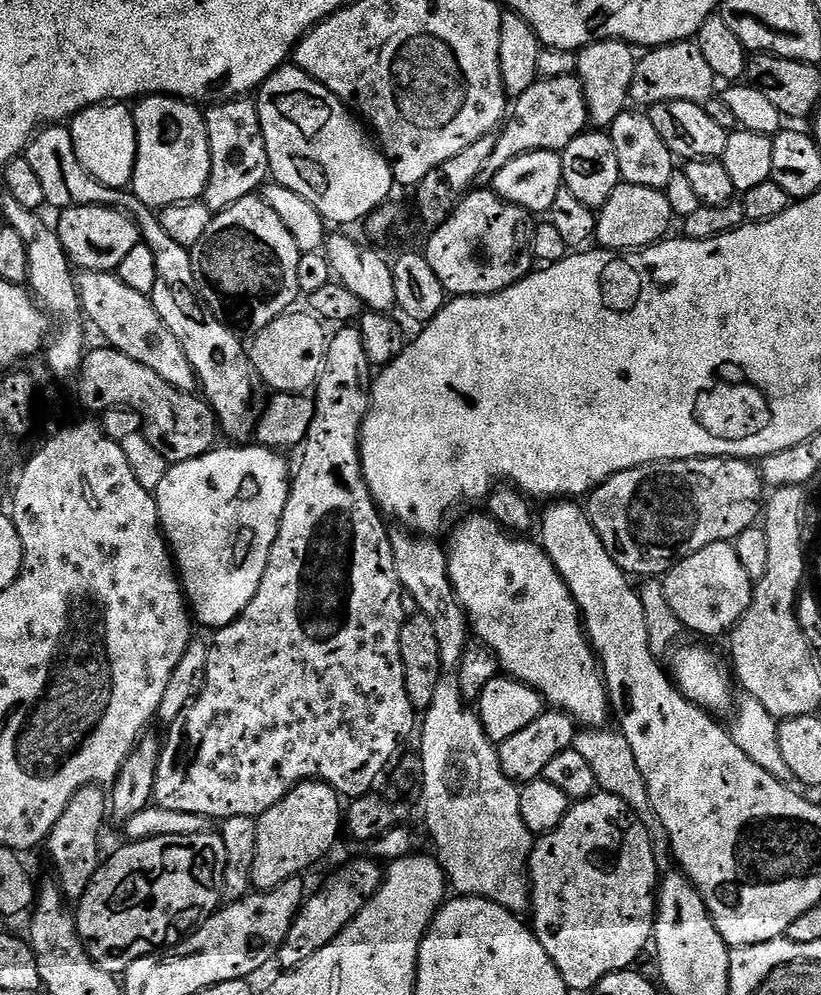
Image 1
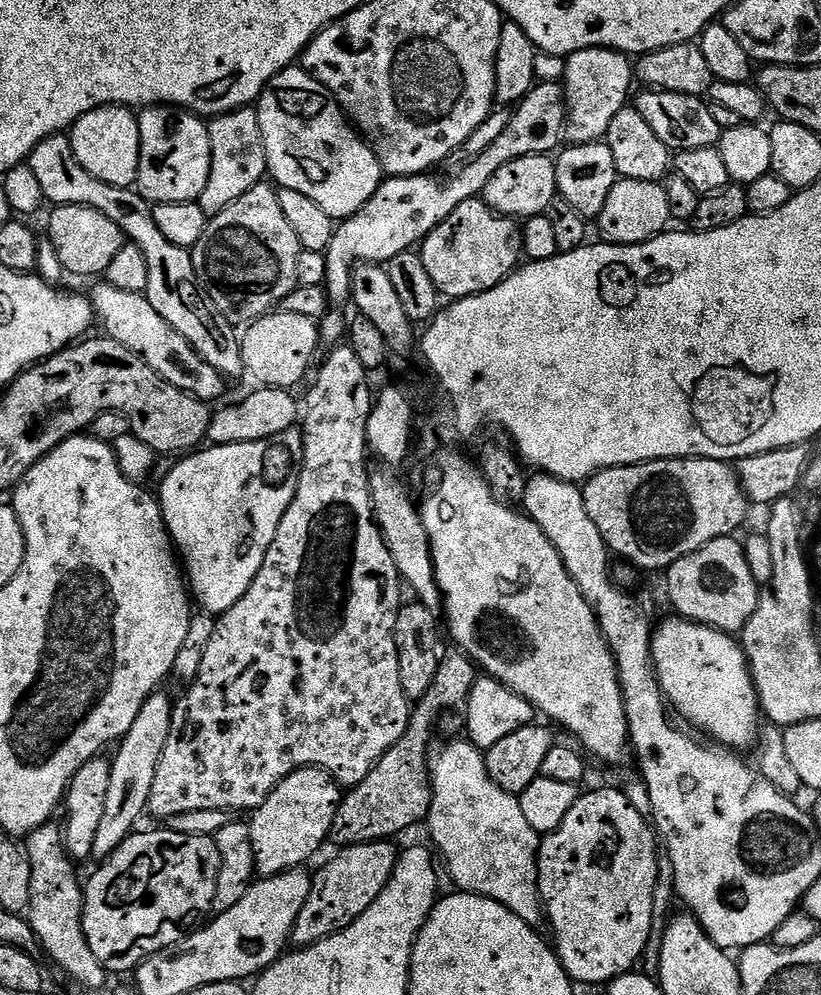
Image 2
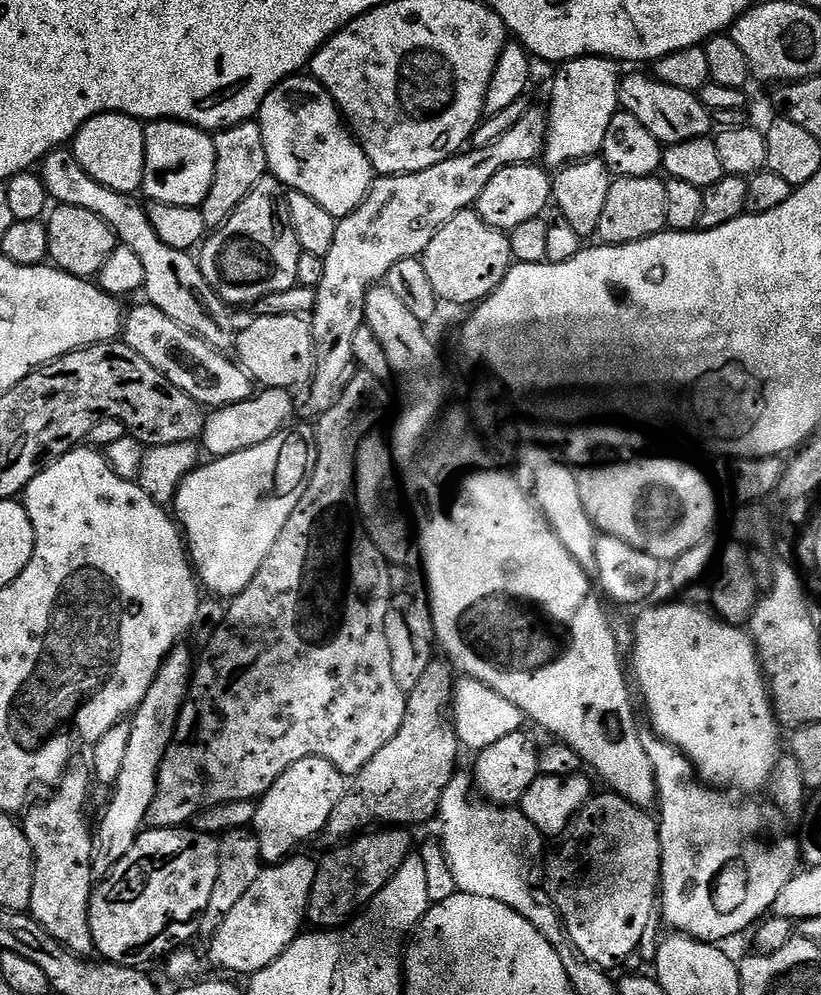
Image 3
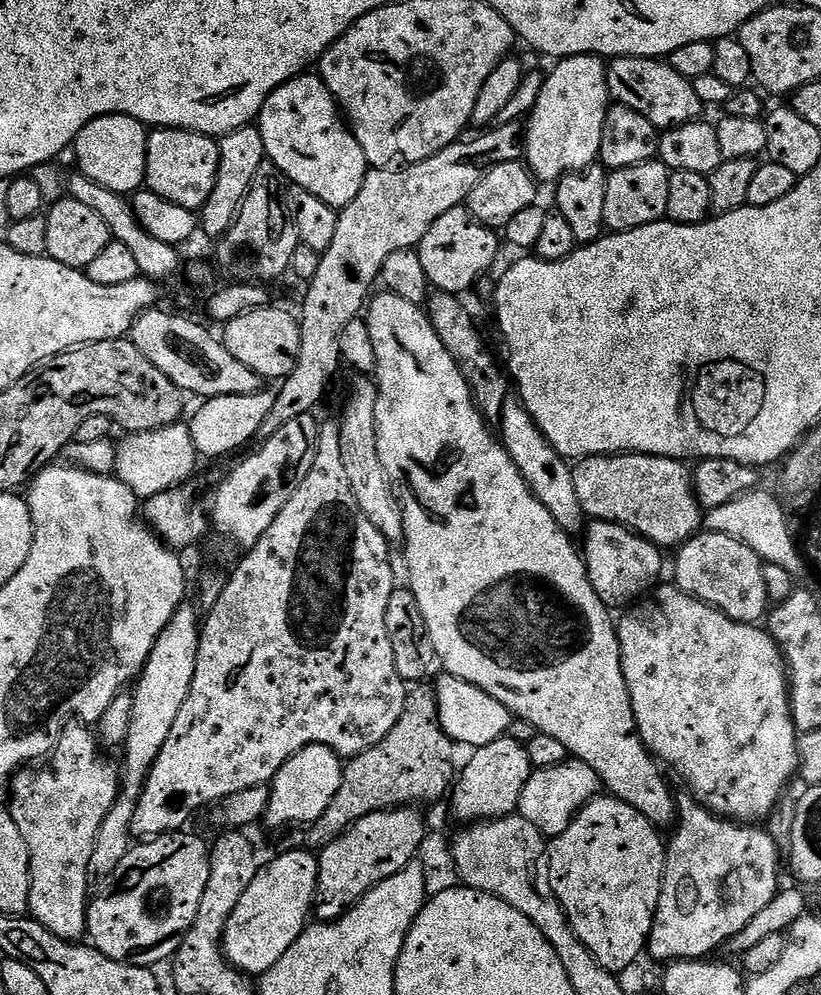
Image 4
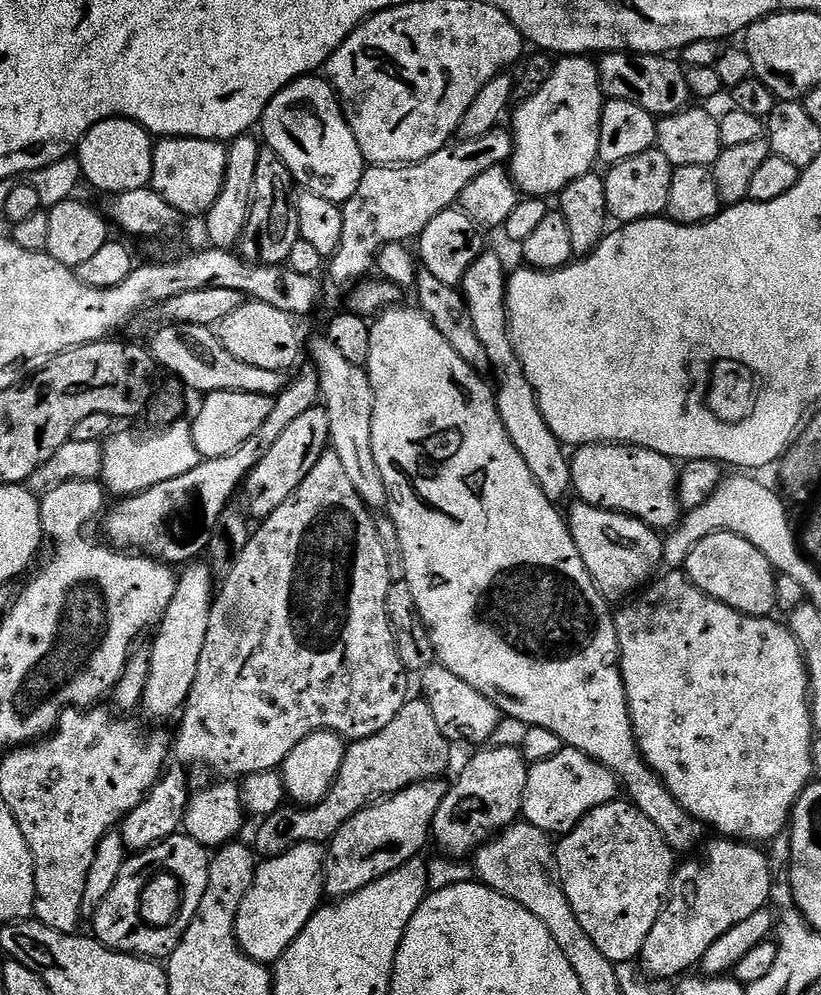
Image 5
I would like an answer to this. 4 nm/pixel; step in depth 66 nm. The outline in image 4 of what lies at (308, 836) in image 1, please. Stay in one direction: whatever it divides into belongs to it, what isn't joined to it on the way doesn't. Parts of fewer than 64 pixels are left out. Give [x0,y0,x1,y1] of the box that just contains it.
[263,744,343,828]

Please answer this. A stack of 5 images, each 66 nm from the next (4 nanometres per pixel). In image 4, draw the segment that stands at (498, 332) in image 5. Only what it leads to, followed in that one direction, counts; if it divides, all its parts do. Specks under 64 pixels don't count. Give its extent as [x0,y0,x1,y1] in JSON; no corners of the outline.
[498,398,586,534]

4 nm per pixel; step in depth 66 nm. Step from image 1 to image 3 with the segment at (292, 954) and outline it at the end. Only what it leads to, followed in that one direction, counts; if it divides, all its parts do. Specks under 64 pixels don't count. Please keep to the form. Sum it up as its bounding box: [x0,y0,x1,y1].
[307,826,413,930]

